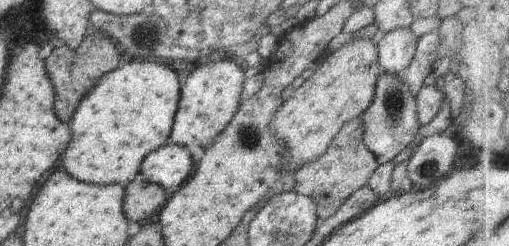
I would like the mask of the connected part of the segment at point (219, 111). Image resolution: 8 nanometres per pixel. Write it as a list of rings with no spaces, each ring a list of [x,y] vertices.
[[[221,60],[221,62],[203,64],[187,75],[185,84],[180,87],[181,98],[179,98],[169,142],[175,142],[175,145],[184,147],[188,144],[199,144],[204,149],[212,145],[215,138],[233,120],[235,112],[239,110],[243,82],[246,80],[243,72],[244,68],[237,62]]]

